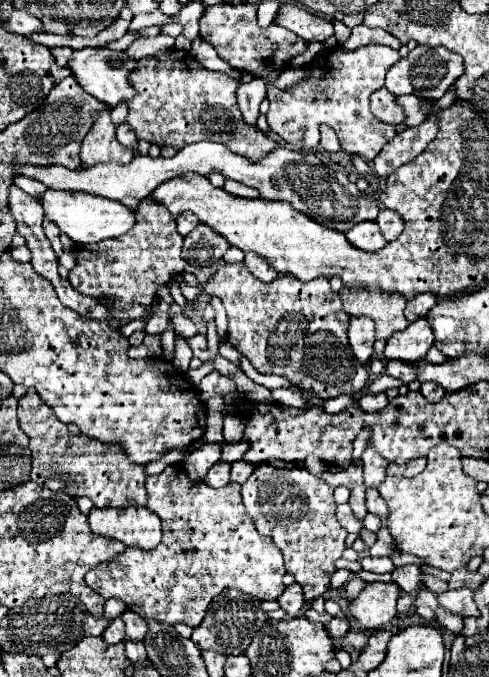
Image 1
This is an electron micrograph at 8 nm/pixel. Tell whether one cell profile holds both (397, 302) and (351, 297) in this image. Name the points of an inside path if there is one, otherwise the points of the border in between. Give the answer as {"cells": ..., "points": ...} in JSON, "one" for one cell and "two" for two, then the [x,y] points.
{"cells":"one","points":[[375,305]]}

